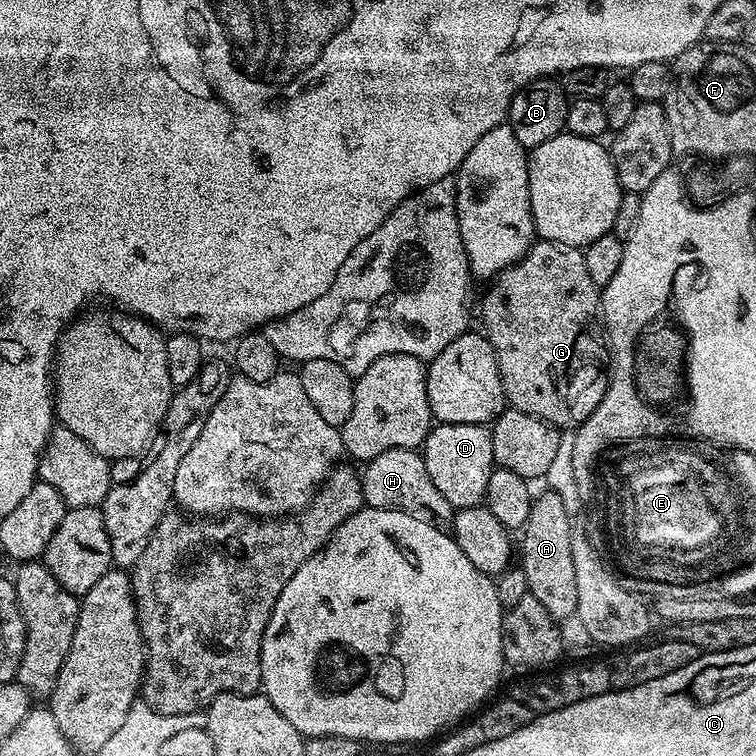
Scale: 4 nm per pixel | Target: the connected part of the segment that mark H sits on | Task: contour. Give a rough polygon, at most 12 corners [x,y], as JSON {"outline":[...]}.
{"outline":[[415,448],[363,465],[369,508],[448,522],[452,504],[430,482]]}

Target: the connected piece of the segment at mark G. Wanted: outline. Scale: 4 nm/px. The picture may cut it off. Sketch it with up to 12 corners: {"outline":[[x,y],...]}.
{"outline":[[578,248],[489,284],[505,401],[557,430],[602,402],[610,345]]}

